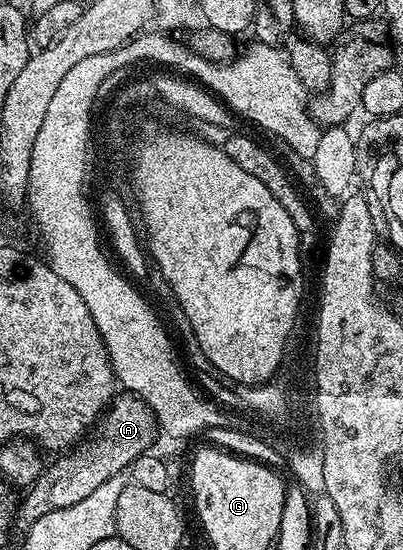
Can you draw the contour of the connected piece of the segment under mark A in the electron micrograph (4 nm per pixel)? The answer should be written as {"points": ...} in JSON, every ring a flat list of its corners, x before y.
{"points":[[129,393,119,394,111,399,96,430,87,434,81,443,71,447,69,451,59,454,55,463,47,462,40,477,36,477,34,484,21,496,17,530,20,529,19,532,22,533,29,531,30,526,46,513,56,513,56,509,68,509,68,505,84,501,84,497,89,497,99,485,104,485,108,477,123,474,131,463,153,448,150,446,154,443,154,434,157,436,159,431,154,414,143,399]]}

